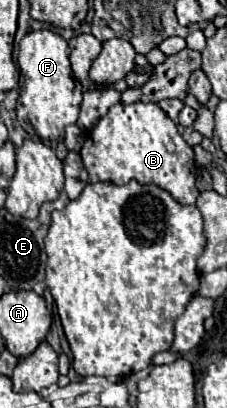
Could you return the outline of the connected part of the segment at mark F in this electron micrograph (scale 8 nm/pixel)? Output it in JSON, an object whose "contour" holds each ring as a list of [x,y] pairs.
{"contour":[[[50,29],[30,31],[20,41],[18,67],[24,79],[24,85],[16,103],[18,123],[28,135],[36,133],[40,139],[64,137],[64,127],[76,123],[80,103],[82,103],[82,85],[72,73],[68,43],[64,41],[62,35]]]}

